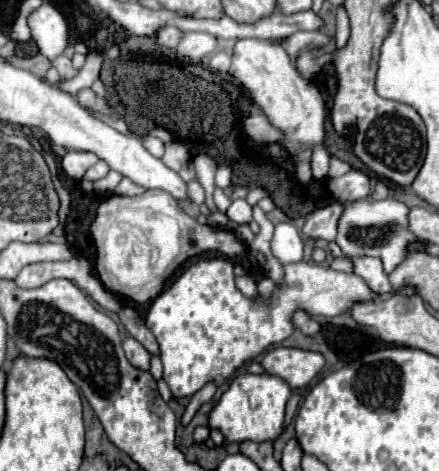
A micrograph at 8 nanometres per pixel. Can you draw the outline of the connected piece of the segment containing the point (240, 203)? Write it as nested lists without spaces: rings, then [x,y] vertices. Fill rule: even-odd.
[[[238,198],[238,200],[232,202],[232,206],[228,208],[226,214],[228,214],[230,220],[234,220],[238,224],[248,224],[252,220],[252,206],[246,200]]]

